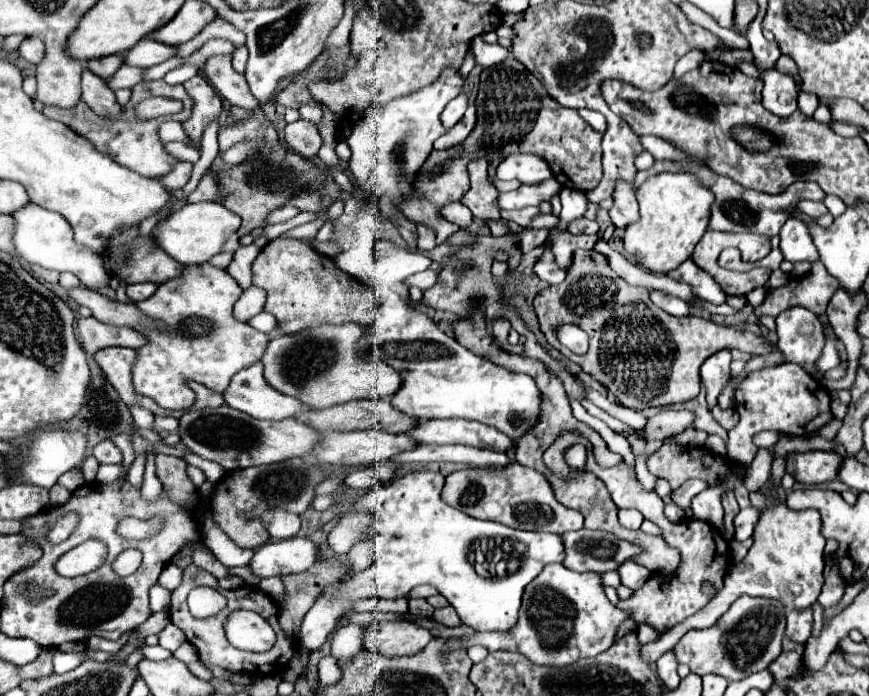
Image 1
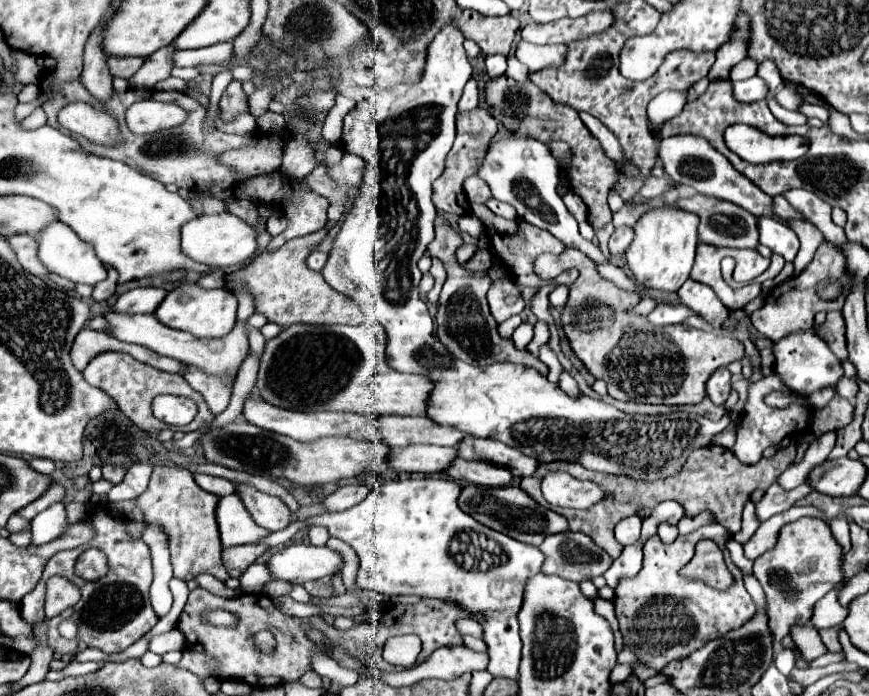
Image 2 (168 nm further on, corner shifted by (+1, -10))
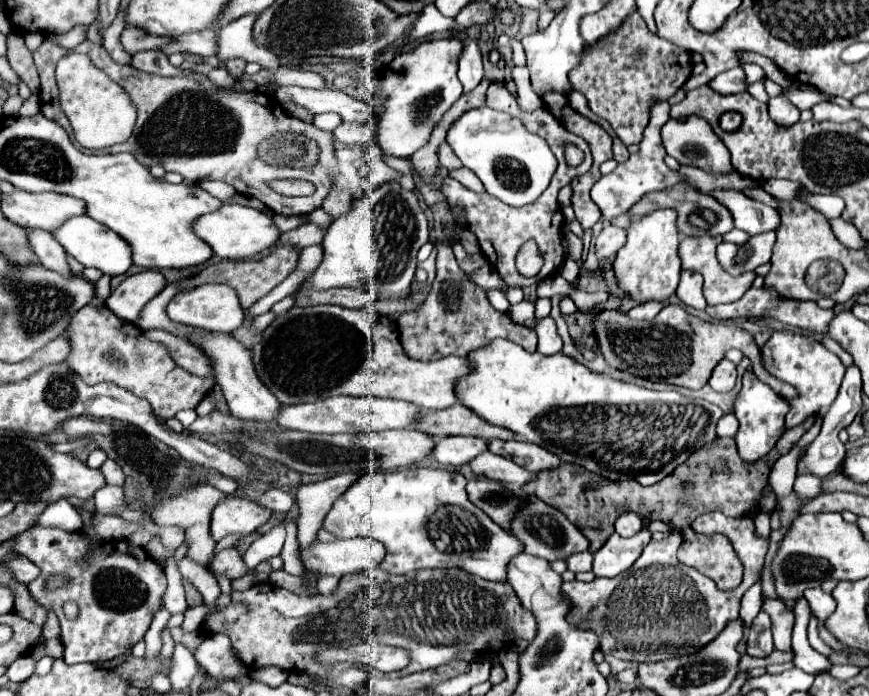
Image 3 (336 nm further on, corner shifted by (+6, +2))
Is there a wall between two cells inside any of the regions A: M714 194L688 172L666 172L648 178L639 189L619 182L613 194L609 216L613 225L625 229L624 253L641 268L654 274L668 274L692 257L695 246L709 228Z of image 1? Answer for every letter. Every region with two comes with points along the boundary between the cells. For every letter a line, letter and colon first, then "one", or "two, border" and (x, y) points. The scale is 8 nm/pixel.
A: two, border (635, 190), (634, 194), (637, 200), (639, 216), (637, 220), (625, 229)

